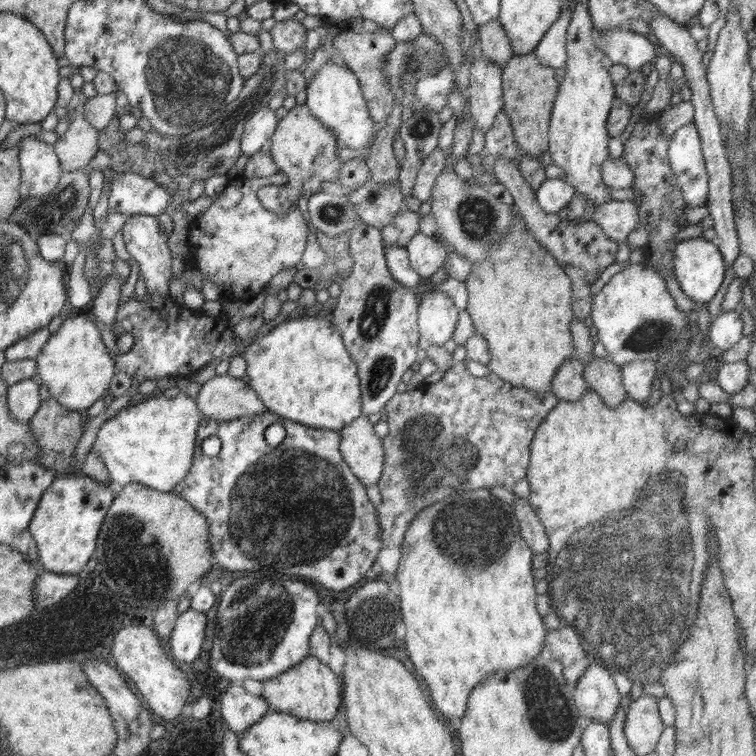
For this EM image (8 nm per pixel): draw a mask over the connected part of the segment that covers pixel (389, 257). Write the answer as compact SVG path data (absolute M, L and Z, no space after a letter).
M385 244L385 257L389 271L398 283L419 293L428 286L428 281L410 266L405 247Z

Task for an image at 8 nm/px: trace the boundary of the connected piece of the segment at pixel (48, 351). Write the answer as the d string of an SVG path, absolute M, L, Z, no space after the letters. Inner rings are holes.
M84 315L63 320L60 328L52 333L36 358L35 379L46 386L50 397L62 407L83 412L99 398L108 394L109 387L117 371L115 362L106 351L98 327Z

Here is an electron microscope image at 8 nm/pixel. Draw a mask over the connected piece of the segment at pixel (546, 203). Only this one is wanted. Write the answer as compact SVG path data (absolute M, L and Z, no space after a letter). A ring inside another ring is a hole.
M547 178L536 190L536 202L548 214L558 214L562 208L568 206L575 190L563 178Z

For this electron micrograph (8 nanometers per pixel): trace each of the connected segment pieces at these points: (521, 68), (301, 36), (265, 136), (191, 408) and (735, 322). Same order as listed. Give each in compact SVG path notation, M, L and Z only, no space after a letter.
M535 52L510 58L502 69L503 111L511 122L517 145L534 160L549 147L549 120L558 87L554 69L538 63Z
M293 17L276 21L275 26L269 32L273 38L274 47L282 54L289 55L300 50L305 54L307 61L312 58L313 53L305 49L307 29L300 21Z
M269 107L258 109L246 122L241 136L241 154L255 155L271 139L277 126L275 110Z
M157 392L135 399L106 420L98 430L92 450L102 460L113 485L138 483L160 492L171 492L192 467L200 420L194 398L184 393L179 393L176 398L166 398Z
M740 308L721 312L710 325L709 342L717 348L718 352L726 351L744 336L742 327Z

